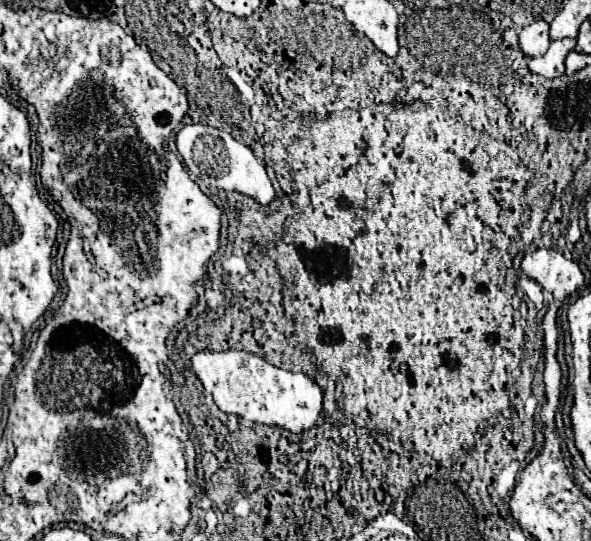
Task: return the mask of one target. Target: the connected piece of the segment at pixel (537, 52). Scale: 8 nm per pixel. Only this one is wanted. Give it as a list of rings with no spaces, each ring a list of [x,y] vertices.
[[[534,21],[532,25],[524,27],[518,35],[520,41],[520,49],[524,55],[528,57],[540,57],[548,51],[550,45],[550,37],[548,37],[548,29],[550,25],[546,21]]]

